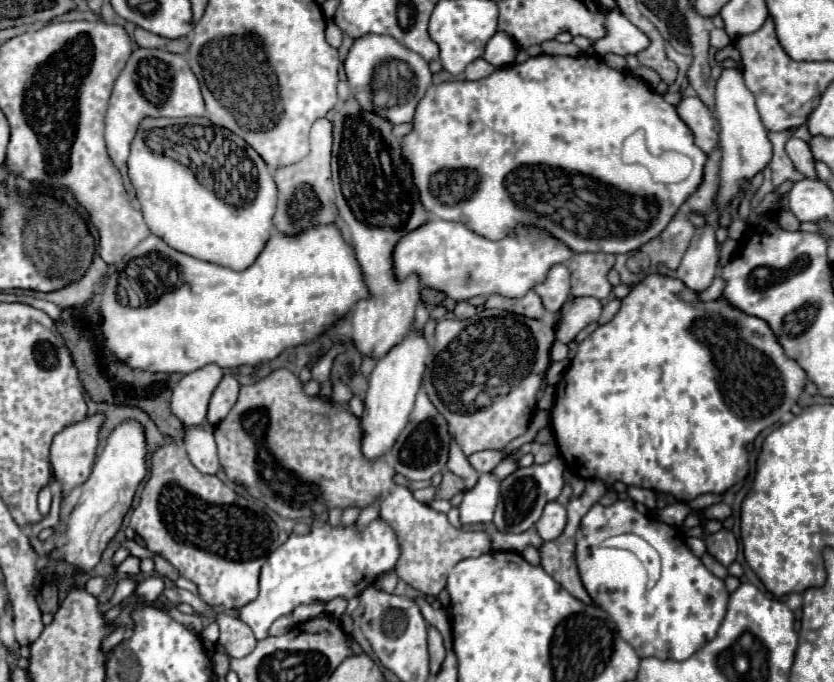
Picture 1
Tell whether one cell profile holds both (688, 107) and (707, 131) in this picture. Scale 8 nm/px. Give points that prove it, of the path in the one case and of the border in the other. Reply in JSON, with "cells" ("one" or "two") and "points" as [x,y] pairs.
{"cells":"one","points":[[700,130]]}

